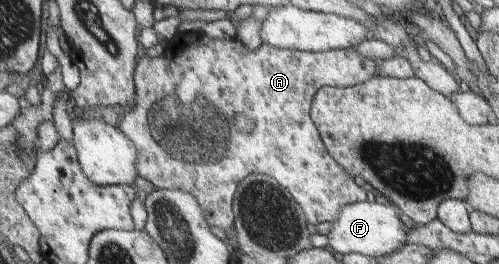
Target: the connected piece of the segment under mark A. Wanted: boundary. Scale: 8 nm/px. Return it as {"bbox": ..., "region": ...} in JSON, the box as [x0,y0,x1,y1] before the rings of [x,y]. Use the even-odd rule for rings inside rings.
{"bbox":[120,32,382,241],"region":[[[183,32],[178,35],[176,40],[168,42],[168,47],[165,52],[159,54],[158,57],[144,56],[139,62],[135,71],[134,77],[136,82],[136,91],[138,94],[138,101],[136,105],[124,116],[120,121],[120,129],[125,136],[131,138],[137,148],[139,148],[139,162],[137,162],[137,172],[139,176],[150,181],[157,189],[169,189],[169,190],[187,190],[189,194],[195,194],[195,198],[203,204],[203,210],[207,212],[207,222],[215,228],[221,228],[226,233],[226,239],[233,241],[235,238],[235,194],[238,193],[239,185],[243,182],[244,178],[247,178],[250,174],[261,173],[275,177],[294,197],[295,200],[303,208],[305,212],[304,217],[309,220],[309,224],[316,226],[322,222],[335,222],[345,206],[355,204],[356,202],[365,202],[367,200],[367,191],[361,187],[361,182],[356,180],[337,162],[331,158],[331,153],[327,150],[326,143],[322,138],[322,134],[319,132],[318,126],[315,124],[312,118],[311,109],[314,104],[314,98],[316,94],[324,86],[331,85],[332,87],[350,87],[357,86],[357,84],[363,84],[363,82],[369,82],[371,78],[375,76],[382,76],[379,74],[380,59],[371,60],[360,54],[353,49],[339,49],[328,50],[327,52],[317,51],[299,51],[297,49],[283,49],[277,46],[271,46],[271,44],[261,44],[261,48],[257,48],[255,52],[249,50],[241,40],[237,37],[231,39],[214,39],[207,36],[202,32]],[[239,114],[247,114],[251,118],[255,118],[255,130],[251,134],[247,134],[245,130],[241,130],[237,126],[237,116]]]}

